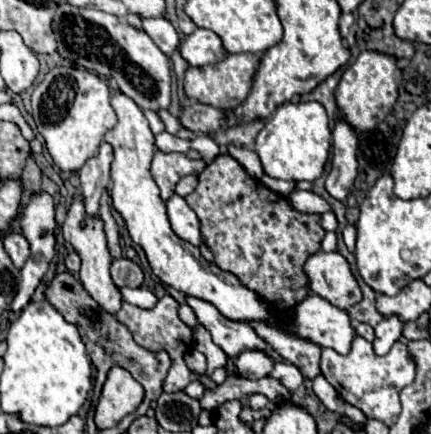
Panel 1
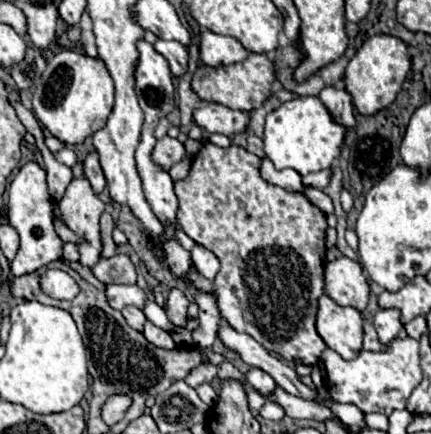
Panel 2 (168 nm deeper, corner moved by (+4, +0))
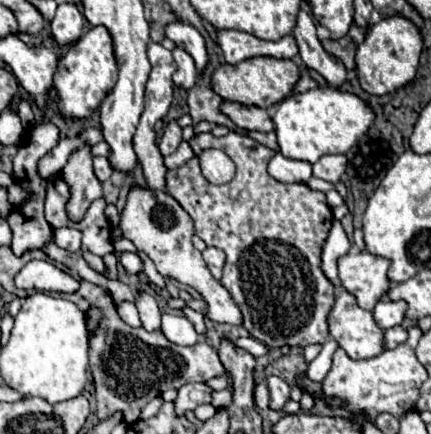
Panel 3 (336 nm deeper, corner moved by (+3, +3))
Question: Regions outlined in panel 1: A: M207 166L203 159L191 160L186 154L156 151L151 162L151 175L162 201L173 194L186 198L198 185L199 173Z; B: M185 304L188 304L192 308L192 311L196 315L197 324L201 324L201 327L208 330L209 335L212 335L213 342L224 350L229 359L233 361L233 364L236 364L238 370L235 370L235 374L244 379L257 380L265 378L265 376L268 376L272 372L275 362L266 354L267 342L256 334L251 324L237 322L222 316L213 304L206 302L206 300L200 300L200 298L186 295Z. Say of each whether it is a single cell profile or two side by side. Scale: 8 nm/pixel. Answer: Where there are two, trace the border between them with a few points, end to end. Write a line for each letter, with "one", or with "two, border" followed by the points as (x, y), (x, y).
A: two, border (196, 175), (185, 175), (175, 185), (175, 193)
B: two, border (264, 351), (259, 348), (244, 349), (232, 360)

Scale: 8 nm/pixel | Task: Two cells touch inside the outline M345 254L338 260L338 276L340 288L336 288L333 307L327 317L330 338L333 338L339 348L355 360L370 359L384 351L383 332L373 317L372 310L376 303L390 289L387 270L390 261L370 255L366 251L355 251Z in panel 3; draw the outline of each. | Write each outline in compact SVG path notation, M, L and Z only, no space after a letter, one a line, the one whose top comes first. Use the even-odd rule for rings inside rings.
M366 251L345 254L338 260L340 288L349 292L359 307L372 311L376 303L390 289L387 270L390 261L370 255Z
M336 288L333 307L327 317L327 325L330 338L333 338L339 344L339 348L345 350L351 359L370 359L384 351L384 330L375 323L372 311L359 307L355 297L345 291L345 288Z

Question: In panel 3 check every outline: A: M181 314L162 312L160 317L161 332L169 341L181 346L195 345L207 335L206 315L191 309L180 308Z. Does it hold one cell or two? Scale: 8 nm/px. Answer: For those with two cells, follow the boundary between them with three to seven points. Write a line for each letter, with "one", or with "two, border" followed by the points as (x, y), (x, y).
A: two, border (181, 315), (190, 322), (202, 339)

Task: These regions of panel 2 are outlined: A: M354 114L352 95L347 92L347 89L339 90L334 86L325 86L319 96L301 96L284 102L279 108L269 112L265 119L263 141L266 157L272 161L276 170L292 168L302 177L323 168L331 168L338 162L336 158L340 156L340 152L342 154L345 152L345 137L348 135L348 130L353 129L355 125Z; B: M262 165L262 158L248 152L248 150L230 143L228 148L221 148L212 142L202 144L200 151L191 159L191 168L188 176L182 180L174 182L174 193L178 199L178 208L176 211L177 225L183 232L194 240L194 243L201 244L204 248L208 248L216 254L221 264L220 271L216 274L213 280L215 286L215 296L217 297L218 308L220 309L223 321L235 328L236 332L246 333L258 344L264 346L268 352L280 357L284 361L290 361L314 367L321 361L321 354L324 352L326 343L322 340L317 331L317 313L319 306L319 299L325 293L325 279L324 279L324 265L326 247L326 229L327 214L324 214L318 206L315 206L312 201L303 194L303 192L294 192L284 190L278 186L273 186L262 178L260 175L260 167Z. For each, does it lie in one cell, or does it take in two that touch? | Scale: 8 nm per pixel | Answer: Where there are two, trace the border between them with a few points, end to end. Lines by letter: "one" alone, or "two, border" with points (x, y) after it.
A: two, border (319, 96), (319, 99), (331, 115), (347, 130)
B: one

